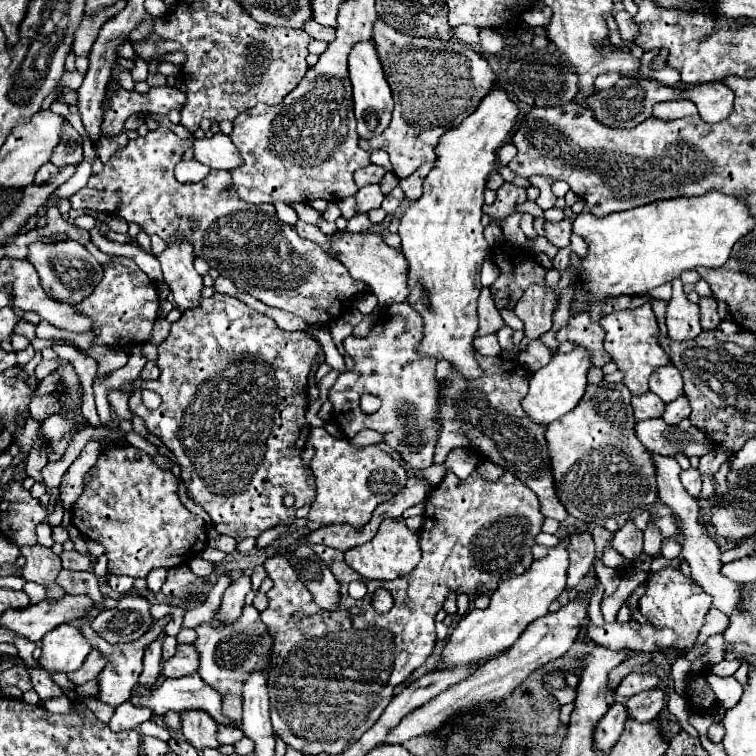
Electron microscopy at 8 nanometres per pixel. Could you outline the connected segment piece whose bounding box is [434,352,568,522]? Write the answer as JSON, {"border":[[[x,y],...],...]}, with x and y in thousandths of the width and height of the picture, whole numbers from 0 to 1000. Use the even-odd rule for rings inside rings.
{"border":[[[632,466],[627,471],[638,487],[635,500],[619,503],[598,484],[593,500],[579,505],[582,574],[577,585],[574,614],[587,614],[587,608],[601,593],[614,593],[624,601],[632,601],[640,608],[661,614],[667,622],[683,627],[688,638],[693,638],[704,651],[709,651],[717,680],[746,690],[751,685],[751,677],[733,653],[722,595],[725,590],[720,582],[722,566],[701,558],[688,537],[688,529],[693,526],[693,521],[698,521],[698,489],[683,481],[680,497],[680,489],[669,489],[669,481],[661,471],[648,474]]]}

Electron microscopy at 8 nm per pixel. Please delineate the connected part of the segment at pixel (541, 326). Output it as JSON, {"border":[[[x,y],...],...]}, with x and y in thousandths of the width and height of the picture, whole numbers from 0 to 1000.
{"border":[[[704,376],[685,397],[680,413],[693,426],[693,442],[701,450],[714,447],[714,442],[730,434],[730,413],[735,402],[735,386],[730,381],[722,381],[720,376]]]}

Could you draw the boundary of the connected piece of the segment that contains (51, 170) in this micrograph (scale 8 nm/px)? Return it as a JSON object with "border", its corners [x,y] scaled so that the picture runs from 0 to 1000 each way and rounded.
{"border":[[[69,214],[66,217],[58,217],[53,225],[50,225],[50,230],[48,230],[48,235],[45,235],[45,241],[48,241],[48,246],[56,246],[56,243],[63,243],[71,233],[74,233],[74,220],[69,220]]]}

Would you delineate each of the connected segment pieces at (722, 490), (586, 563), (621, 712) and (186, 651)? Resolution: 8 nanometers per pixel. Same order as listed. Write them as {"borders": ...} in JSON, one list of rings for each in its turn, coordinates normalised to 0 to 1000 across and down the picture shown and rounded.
{"borders":[[[[966,608],[958,611],[952,622],[944,628],[944,647],[947,653],[958,655],[962,651],[960,631],[964,624]]],[[[767,706],[767,712],[757,712],[757,749],[751,751],[751,772],[749,780],[762,778],[762,772],[780,757],[786,746],[786,717],[780,706]]],[[[823,929],[810,931],[810,937],[804,939],[804,944],[799,944],[799,950],[788,960],[786,979],[788,979],[788,984],[791,984],[794,992],[804,995],[817,981],[825,960],[828,960],[828,952],[831,952],[828,934]]],[[[235,852],[233,865],[214,878],[217,897],[241,897],[259,892],[265,881],[265,868],[254,852]]]]}

